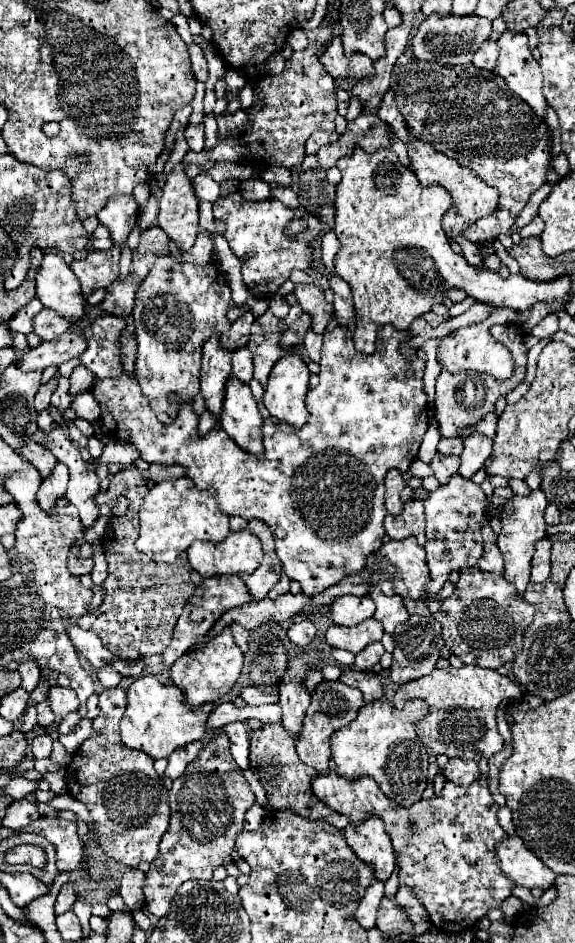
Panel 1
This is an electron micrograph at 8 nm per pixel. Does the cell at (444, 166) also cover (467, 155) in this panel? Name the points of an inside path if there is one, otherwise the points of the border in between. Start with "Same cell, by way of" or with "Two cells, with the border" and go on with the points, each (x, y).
Two cells, with the border (430, 143), (436, 151), (445, 153), (448, 157), (459, 161), (466, 167), (471, 167), (471, 170), (474, 170), (475, 174), (482, 179)

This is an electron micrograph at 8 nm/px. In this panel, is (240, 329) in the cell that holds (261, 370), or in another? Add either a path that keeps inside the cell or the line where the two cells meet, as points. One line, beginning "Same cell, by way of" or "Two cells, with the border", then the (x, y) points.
Two cells, with the border (247, 346), (247, 344), (249, 343), (251, 328), (254, 324), (255, 317)

